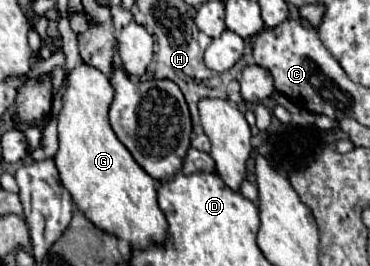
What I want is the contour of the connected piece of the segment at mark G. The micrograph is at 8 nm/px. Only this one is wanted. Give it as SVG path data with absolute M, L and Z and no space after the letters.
M79 62L71 72L67 72L65 80L67 88L63 94L63 108L57 116L59 150L55 154L61 184L73 196L75 206L95 226L125 238L131 248L147 248L149 244L163 242L167 220L157 206L155 180L133 160L109 126L109 106L115 96L109 76L101 74L95 66Z

